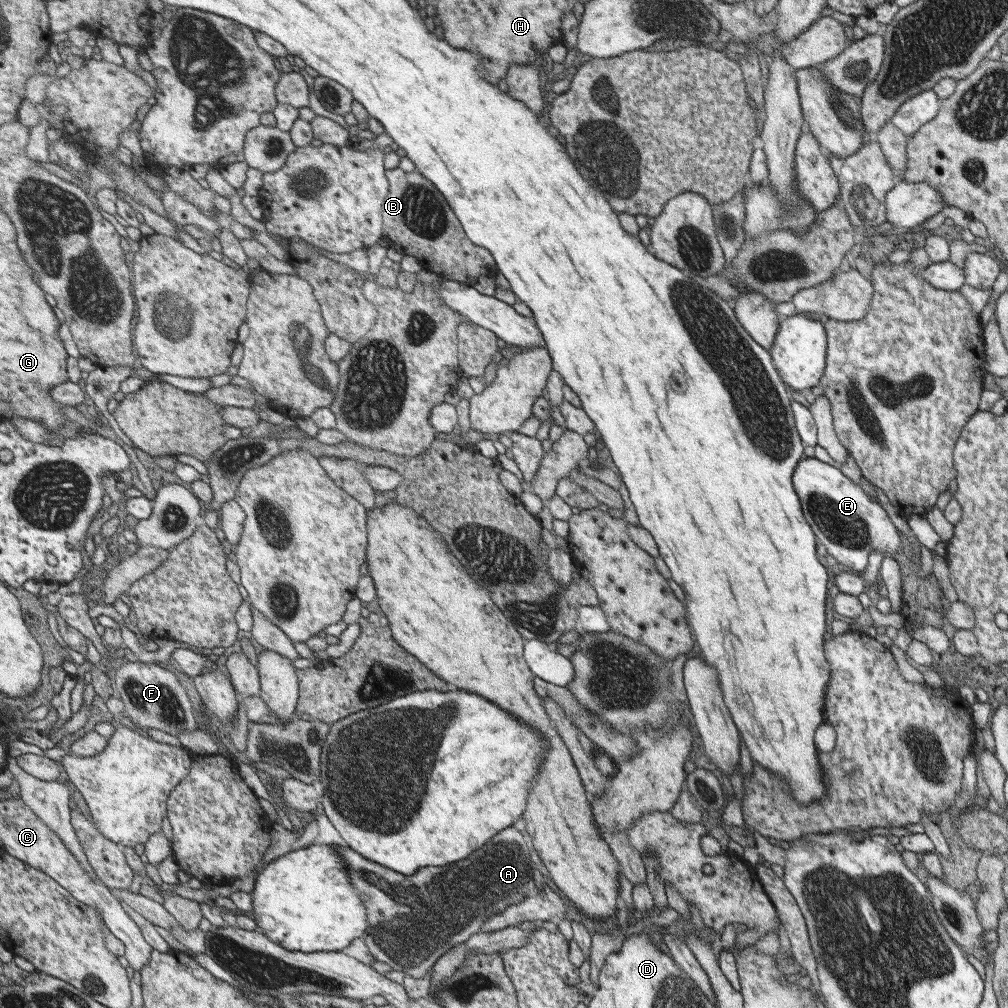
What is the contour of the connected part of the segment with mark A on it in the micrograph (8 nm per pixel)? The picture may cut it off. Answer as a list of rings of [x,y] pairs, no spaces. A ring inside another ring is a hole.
[[[501,830],[495,834],[491,841],[482,847],[473,850],[469,858],[463,858],[459,862],[447,864],[447,866],[428,866],[417,869],[417,874],[409,877],[409,886],[401,886],[399,873],[395,876],[393,869],[389,870],[371,859],[357,854],[351,847],[336,846],[349,864],[349,874],[353,878],[353,886],[357,887],[357,880],[375,880],[373,886],[357,887],[364,906],[368,910],[369,934],[364,938],[369,955],[374,960],[386,963],[391,970],[403,971],[413,978],[430,977],[433,965],[442,954],[448,953],[453,946],[459,946],[469,940],[473,934],[480,934],[485,921],[493,913],[501,913],[501,910],[509,908],[513,903],[521,902],[534,892],[542,889],[546,881],[541,879],[537,870],[545,870],[541,856],[531,844],[532,839],[527,834],[521,834],[521,830]]]

